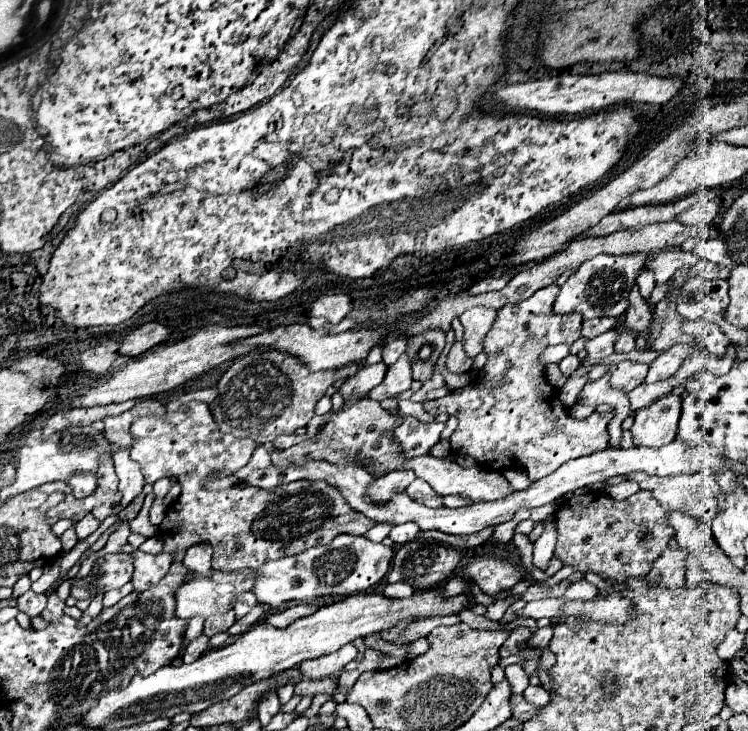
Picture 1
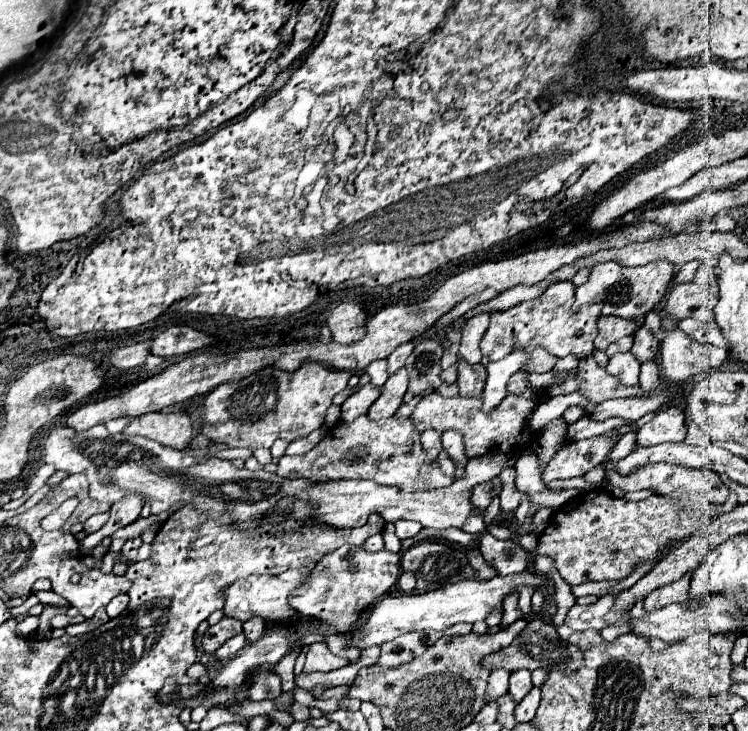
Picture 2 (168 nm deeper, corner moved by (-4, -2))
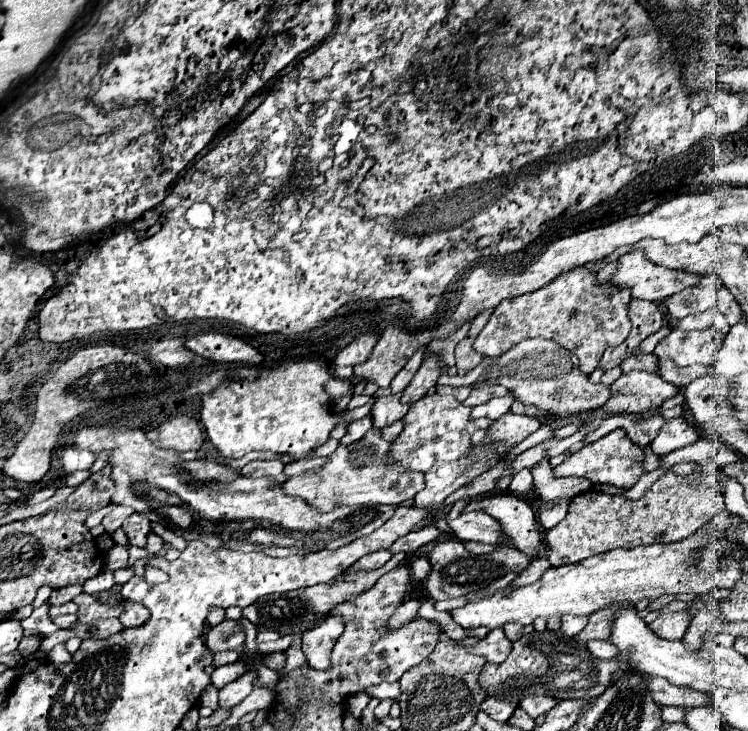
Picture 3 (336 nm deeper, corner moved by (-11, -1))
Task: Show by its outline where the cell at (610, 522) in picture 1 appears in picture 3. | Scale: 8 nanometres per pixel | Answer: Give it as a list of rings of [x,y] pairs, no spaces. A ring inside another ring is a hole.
[[[666,471],[644,493],[644,497],[636,501],[626,499],[624,495],[604,495],[586,491],[572,499],[568,515],[546,533],[546,543],[552,549],[548,559],[552,567],[560,567],[580,563],[586,557],[600,555],[616,547],[682,541],[720,511],[724,511],[724,487],[720,481],[708,483],[706,479],[702,479],[690,483],[674,471]]]

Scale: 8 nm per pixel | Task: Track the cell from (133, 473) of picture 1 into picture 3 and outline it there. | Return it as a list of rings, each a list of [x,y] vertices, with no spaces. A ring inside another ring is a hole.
[[[134,513],[134,515],[130,515],[130,517],[124,521],[122,529],[124,529],[126,535],[128,535],[128,545],[140,547],[140,549],[146,547],[146,537],[148,537],[148,533],[150,533],[150,523],[148,523],[146,517]]]

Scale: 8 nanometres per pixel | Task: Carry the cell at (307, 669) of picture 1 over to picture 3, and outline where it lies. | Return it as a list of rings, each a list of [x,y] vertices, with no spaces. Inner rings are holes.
[[[328,615],[320,625],[308,629],[302,635],[302,649],[308,659],[308,665],[312,669],[328,669],[330,665],[330,653],[334,643],[344,631],[344,623],[336,615]]]

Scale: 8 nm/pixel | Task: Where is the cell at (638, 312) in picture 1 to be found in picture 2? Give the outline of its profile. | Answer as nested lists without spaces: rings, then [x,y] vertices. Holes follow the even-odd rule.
[[[641,324],[635,332],[635,342],[633,342],[633,356],[639,360],[639,362],[645,362],[645,360],[653,360],[655,358],[655,342],[659,342],[657,336],[653,336],[653,332]]]

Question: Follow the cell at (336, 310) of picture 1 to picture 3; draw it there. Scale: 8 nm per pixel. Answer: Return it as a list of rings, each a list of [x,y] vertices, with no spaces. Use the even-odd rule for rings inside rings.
[[[360,335],[352,345],[348,345],[346,349],[342,349],[336,357],[336,365],[338,367],[354,367],[360,365],[364,361],[368,361],[372,349],[376,345],[376,337],[374,335]]]

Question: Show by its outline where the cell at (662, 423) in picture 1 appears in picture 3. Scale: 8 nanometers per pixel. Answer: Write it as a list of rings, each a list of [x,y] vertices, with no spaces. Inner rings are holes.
[[[680,417],[680,419],[666,421],[666,425],[660,429],[658,437],[650,443],[650,449],[662,457],[670,451],[676,451],[676,449],[686,447],[696,441],[698,441],[698,433],[694,431],[694,427],[684,417]]]

